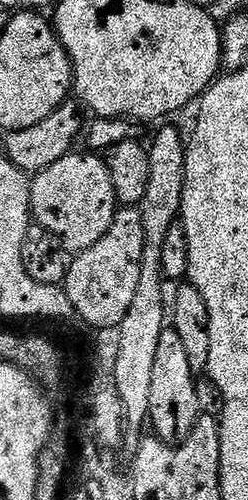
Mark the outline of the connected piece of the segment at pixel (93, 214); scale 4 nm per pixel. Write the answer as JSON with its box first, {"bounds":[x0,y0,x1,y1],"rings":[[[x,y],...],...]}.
{"bounds":[31,151,117,251],"rings":[[[72,151],[34,174],[31,186],[31,211],[34,220],[58,237],[71,251],[87,249],[109,229],[117,210],[113,179],[102,156],[94,152]]]}

